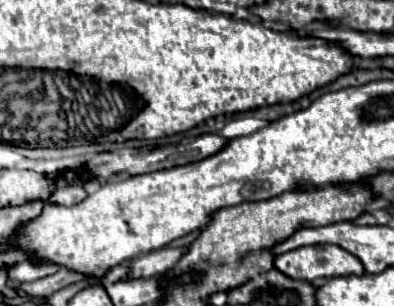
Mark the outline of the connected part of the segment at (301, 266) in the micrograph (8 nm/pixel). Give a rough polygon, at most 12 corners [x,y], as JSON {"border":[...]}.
{"border":[[309,245],[275,257],[295,281],[365,273],[339,245]]}

